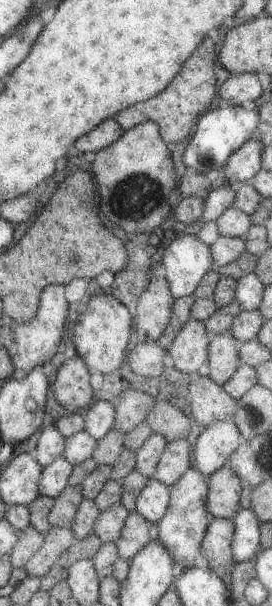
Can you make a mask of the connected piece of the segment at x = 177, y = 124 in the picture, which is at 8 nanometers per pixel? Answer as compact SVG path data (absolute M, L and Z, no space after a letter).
M208 36L198 44L198 47L190 54L188 59L180 66L180 71L172 78L172 81L166 85L158 95L129 105L114 114L116 123L126 131L133 125L142 123L143 121L153 121L159 129L159 135L162 141L167 143L178 143L188 138L193 130L193 125L198 121L206 107L216 95L216 81L214 79L214 42Z

